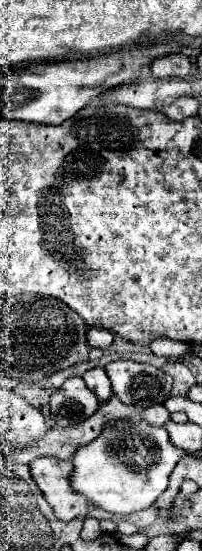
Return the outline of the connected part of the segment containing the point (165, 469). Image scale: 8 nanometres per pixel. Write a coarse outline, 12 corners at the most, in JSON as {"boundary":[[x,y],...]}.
{"boundary":[[116,422],[74,454],[94,506],[150,508],[186,454],[164,428]]}

